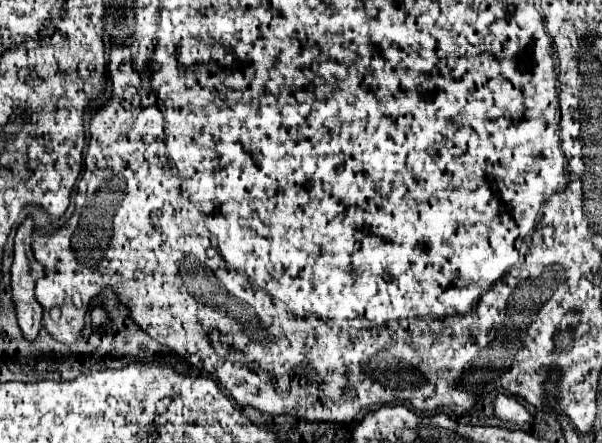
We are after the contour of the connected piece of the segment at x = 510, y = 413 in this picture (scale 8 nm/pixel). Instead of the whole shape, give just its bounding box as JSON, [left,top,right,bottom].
[491,394,531,422]

